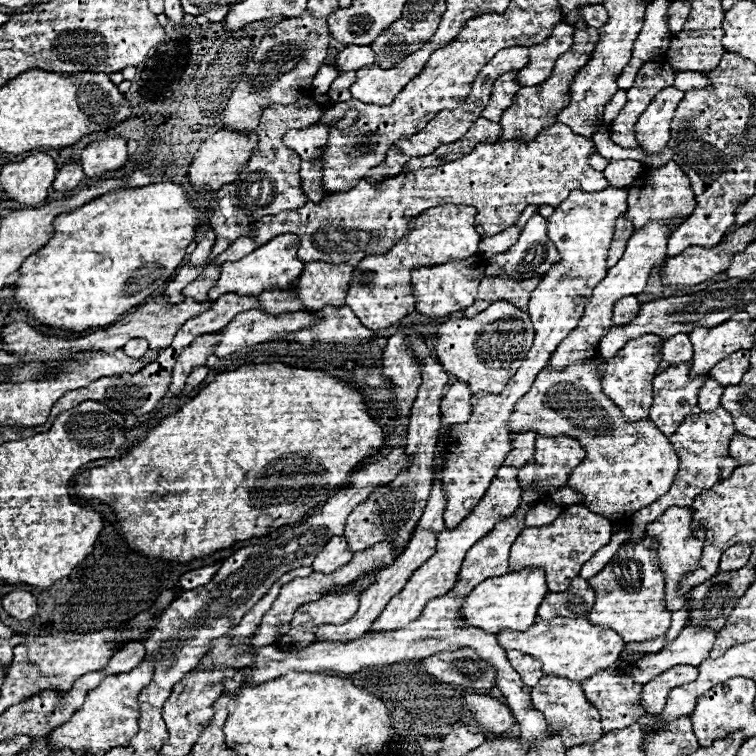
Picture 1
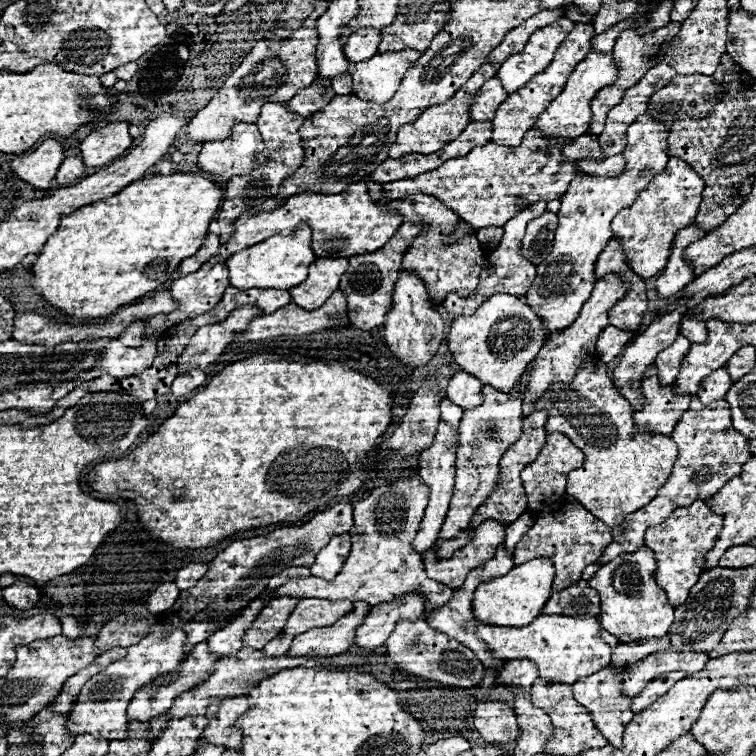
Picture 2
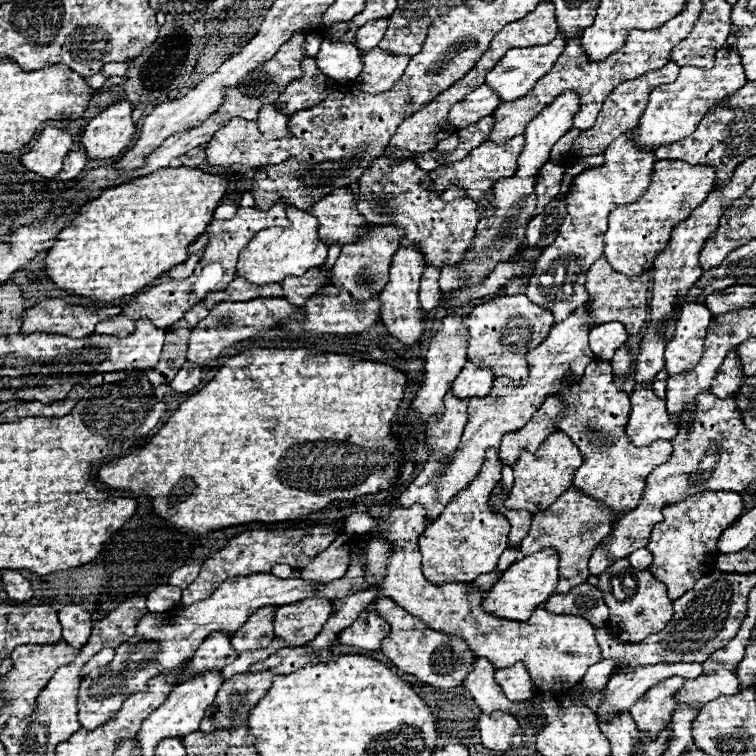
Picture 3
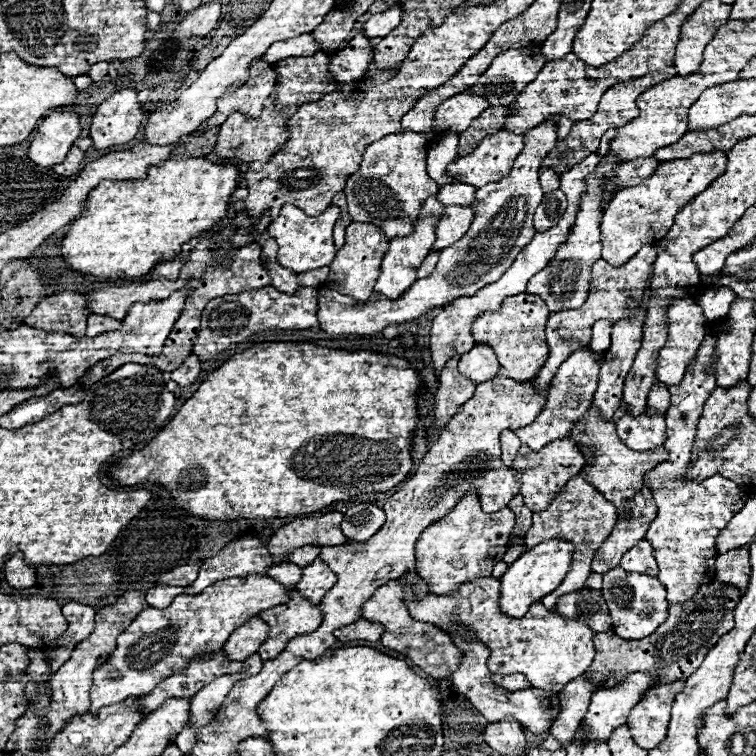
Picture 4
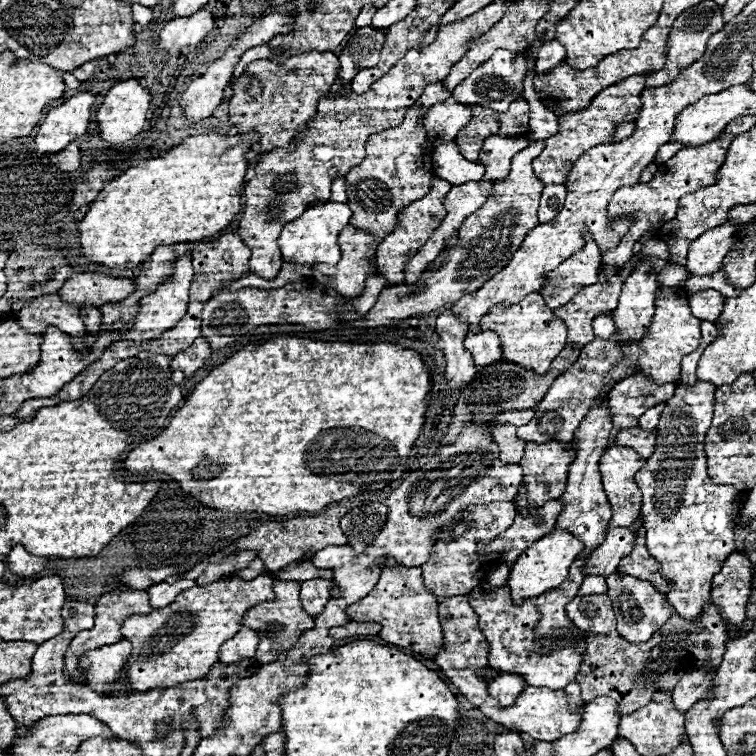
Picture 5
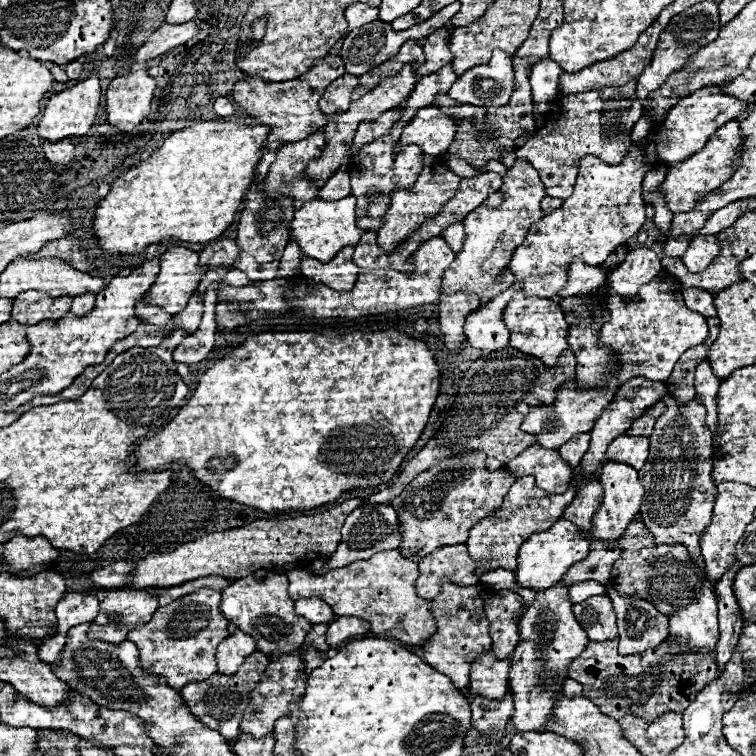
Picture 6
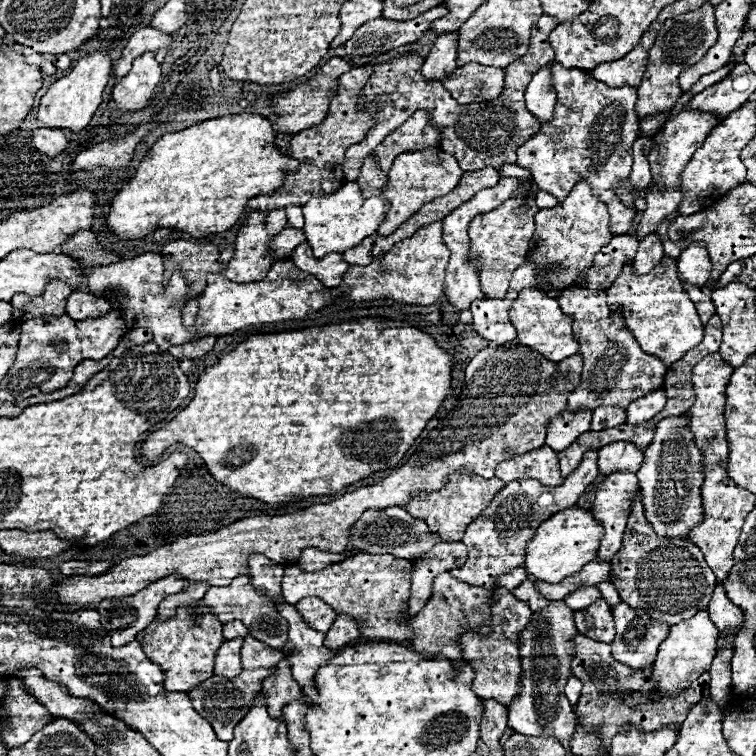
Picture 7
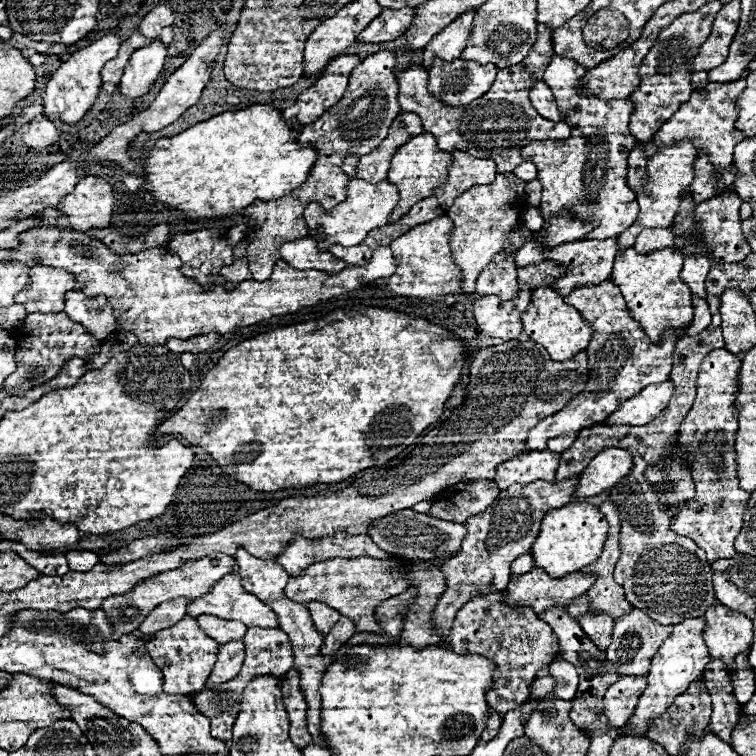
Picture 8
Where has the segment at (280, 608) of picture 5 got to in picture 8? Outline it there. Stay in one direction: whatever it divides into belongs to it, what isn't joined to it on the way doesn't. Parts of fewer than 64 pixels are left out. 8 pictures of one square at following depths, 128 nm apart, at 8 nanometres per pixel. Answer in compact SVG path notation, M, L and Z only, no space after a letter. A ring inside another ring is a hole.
M240 574L220 578L220 582L216 582L208 594L188 604L186 614L192 618L208 614L224 620L240 620L246 626L280 626L276 614L254 594L248 594L242 588Z

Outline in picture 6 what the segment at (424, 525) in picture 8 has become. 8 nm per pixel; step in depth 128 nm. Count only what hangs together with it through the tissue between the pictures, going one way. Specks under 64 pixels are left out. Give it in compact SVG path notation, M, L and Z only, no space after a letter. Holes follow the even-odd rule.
M364 502L362 506L358 506L344 522L342 526L342 542L338 546L338 550L330 556L330 560L326 562L324 570L310 570L312 574L320 576L326 574L328 570L336 570L336 568L344 568L356 560L368 560L372 554L380 552L380 550L398 550L400 546L400 534L398 534L398 516L396 510L388 504L376 504L376 502Z

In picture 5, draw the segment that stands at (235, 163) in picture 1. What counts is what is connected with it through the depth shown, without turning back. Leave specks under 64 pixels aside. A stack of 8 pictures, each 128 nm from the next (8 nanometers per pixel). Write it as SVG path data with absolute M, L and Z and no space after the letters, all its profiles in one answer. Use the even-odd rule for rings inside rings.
M308 52L300 56L292 56L280 64L270 60L256 60L248 64L248 72L238 80L234 86L232 102L228 104L228 116L232 132L244 134L244 132L258 132L260 140L250 148L256 154L270 152L278 146L288 146L292 136L302 132L308 120L316 114L316 102L326 96L332 88L332 82L338 78L338 56L332 52ZM260 78L262 82L262 94L258 98L252 98L248 94L248 80Z

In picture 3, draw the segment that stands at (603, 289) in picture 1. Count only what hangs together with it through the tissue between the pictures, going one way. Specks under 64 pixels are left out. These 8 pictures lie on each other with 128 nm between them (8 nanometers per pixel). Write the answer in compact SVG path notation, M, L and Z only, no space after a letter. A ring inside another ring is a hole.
M590 302L580 306L564 322L554 324L548 338L528 354L530 372L528 372L528 382L524 386L512 386L510 378L496 378L492 392L486 398L472 398L468 402L468 424L464 428L462 442L454 454L452 464L446 468L444 474L440 474L440 470L444 466L430 458L424 464L418 478L400 494L400 498L398 498L400 506L422 504L428 512L426 514L428 520L438 518L440 512L444 510L444 506L456 496L456 492L464 490L468 486L468 482L480 472L482 462L484 462L484 452L488 448L498 450L504 434L522 430L522 426L526 426L528 418L532 418L532 414L544 404L544 400L548 396L552 396L560 390L560 386L566 382L568 376L572 376L574 380L582 378L584 368L588 366L588 362L594 360L594 354L588 346L588 334L594 326L598 326L590 318L588 310L590 310Z

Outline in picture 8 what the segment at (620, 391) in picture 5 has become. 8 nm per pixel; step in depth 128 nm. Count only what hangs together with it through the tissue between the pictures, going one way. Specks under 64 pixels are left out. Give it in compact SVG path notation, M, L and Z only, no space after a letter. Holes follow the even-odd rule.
M572 476L562 482L532 482L528 486L508 486L498 494L498 498L484 512L468 518L466 522L466 538L462 542L462 550L456 558L450 558L440 570L446 576L446 592L438 600L434 608L434 628L444 638L448 638L456 612L470 602L474 596L492 594L504 590L510 578L510 564L520 556L530 552L534 544L540 522L548 510L562 508L572 502L572 490L576 490L578 476Z

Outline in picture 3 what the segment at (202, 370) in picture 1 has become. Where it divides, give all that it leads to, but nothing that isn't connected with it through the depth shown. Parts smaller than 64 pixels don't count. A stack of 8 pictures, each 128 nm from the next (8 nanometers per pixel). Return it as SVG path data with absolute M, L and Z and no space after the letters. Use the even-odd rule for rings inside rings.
M186 362L180 368L180 372L174 376L174 380L170 382L170 386L178 394L186 394L192 388L196 388L200 382L202 382L202 368L196 366L196 364L192 364L192 362Z

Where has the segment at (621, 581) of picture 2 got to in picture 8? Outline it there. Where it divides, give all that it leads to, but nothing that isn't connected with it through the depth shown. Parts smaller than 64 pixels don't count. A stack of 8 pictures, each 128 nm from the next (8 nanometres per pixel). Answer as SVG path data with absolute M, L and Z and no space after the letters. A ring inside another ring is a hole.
M632 610L624 614L624 618L614 620L614 632L612 632L612 644L606 650L608 660L616 666L618 674L636 674L636 676L648 676L650 662L656 654L656 650L662 646L664 638L672 632L672 626L662 626L654 622L648 614L642 610Z

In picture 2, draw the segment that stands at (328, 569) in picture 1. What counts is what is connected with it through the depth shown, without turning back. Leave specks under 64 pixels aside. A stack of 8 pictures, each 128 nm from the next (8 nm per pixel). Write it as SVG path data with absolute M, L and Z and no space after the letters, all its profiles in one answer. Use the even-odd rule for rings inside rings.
M349 533L334 536L328 542L328 546L324 546L320 550L320 554L316 556L314 566L310 566L312 576L324 578L324 580L336 578L336 574L340 574L346 558L348 558L348 550L350 549L351 540Z

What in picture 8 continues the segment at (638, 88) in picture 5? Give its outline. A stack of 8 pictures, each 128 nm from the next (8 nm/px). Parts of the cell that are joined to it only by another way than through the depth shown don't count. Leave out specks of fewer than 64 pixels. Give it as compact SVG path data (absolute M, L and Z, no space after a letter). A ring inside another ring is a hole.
M552 58L542 80L552 88L560 114L564 114L564 122L570 126L570 136L566 140L528 142L520 154L538 168L538 180L542 182L540 212L544 220L548 222L548 218L566 208L580 220L600 220L600 226L588 234L588 240L606 240L632 226L638 214L636 194L626 184L628 154L636 144L636 138L632 138L628 130L632 100L612 100L612 106L606 106L606 100L600 100L590 92L580 92L586 70L588 68L568 58Z

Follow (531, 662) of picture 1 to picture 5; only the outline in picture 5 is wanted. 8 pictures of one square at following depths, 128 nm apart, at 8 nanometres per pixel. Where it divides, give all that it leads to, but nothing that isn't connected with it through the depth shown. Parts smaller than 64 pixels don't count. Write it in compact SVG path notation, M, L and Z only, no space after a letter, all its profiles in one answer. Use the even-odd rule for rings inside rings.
M500 672L500 674L496 674L494 680L490 680L490 694L502 706L510 706L524 688L526 688L524 678L520 674L512 674L512 672Z

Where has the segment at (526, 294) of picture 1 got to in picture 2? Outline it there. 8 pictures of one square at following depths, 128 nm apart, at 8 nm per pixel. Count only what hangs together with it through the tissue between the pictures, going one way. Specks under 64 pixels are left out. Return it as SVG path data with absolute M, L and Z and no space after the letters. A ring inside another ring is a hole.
M536 202L536 204L530 204L524 212L518 212L514 218L510 218L510 220L506 222L502 242L498 244L498 248L496 248L494 252L490 252L490 254L486 256L486 266L484 266L482 272L480 272L480 284L478 284L476 292L474 292L470 298L466 298L466 300L458 300L456 294L448 294L448 298L446 298L446 302L444 302L446 312L450 312L450 314L454 314L454 316L462 316L462 314L464 314L464 316L472 316L482 302L486 302L492 294L500 294L500 290L504 290L506 294L516 294L518 298L524 298L524 296L526 296L528 286L532 286L532 282L534 282L534 278L536 278L536 268L534 268L532 264L528 264L528 262L520 256L520 242L522 242L526 224L528 224L532 218L536 218L536 216L540 216L540 214L544 214L544 212L546 212L546 202Z

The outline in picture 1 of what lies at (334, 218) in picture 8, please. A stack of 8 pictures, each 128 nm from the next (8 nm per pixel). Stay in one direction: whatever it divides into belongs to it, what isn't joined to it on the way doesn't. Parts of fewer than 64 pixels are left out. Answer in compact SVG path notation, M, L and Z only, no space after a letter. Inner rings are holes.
M282 234L282 236L276 236L270 242L262 244L260 248L256 248L254 252L250 252L248 256L244 256L238 262L224 262L220 268L220 278L218 278L216 286L208 292L208 298L216 300L216 298L220 298L220 294L254 294L254 296L258 296L266 288L288 286L304 270L304 264L296 258L298 246L300 246L298 236Z

